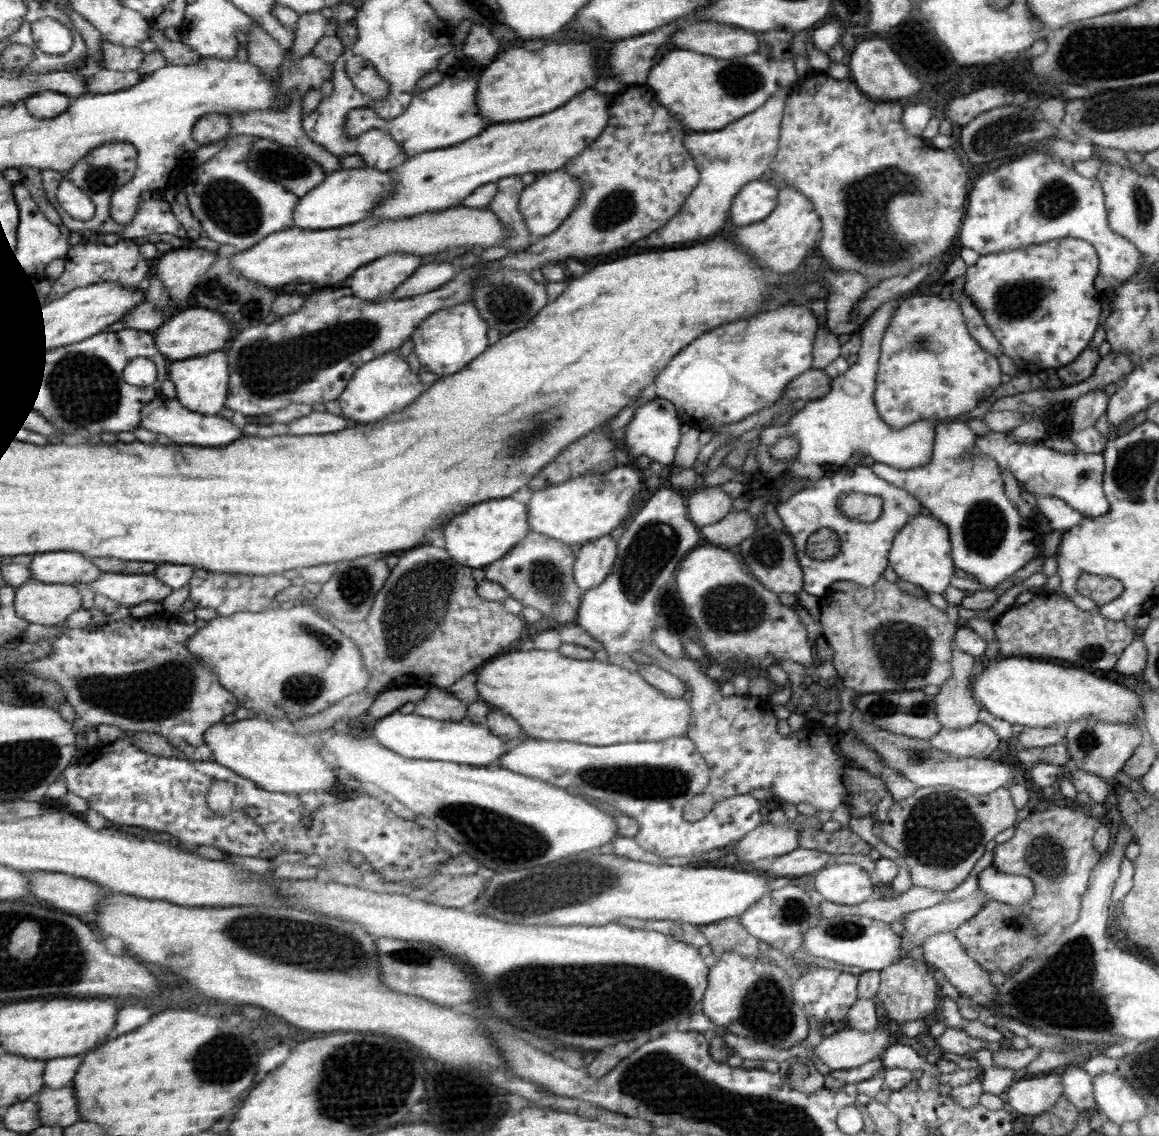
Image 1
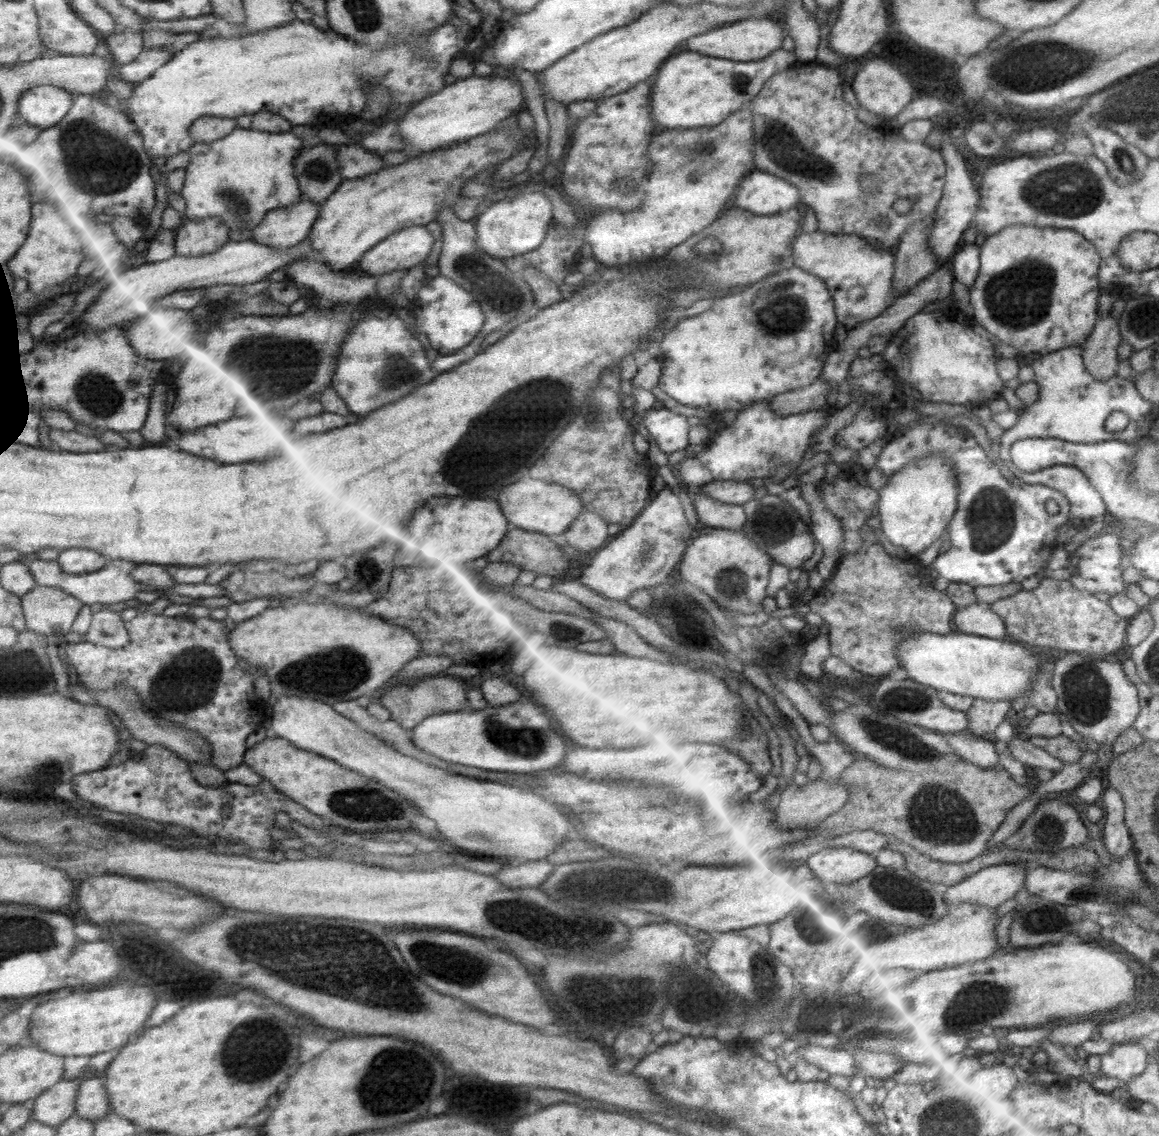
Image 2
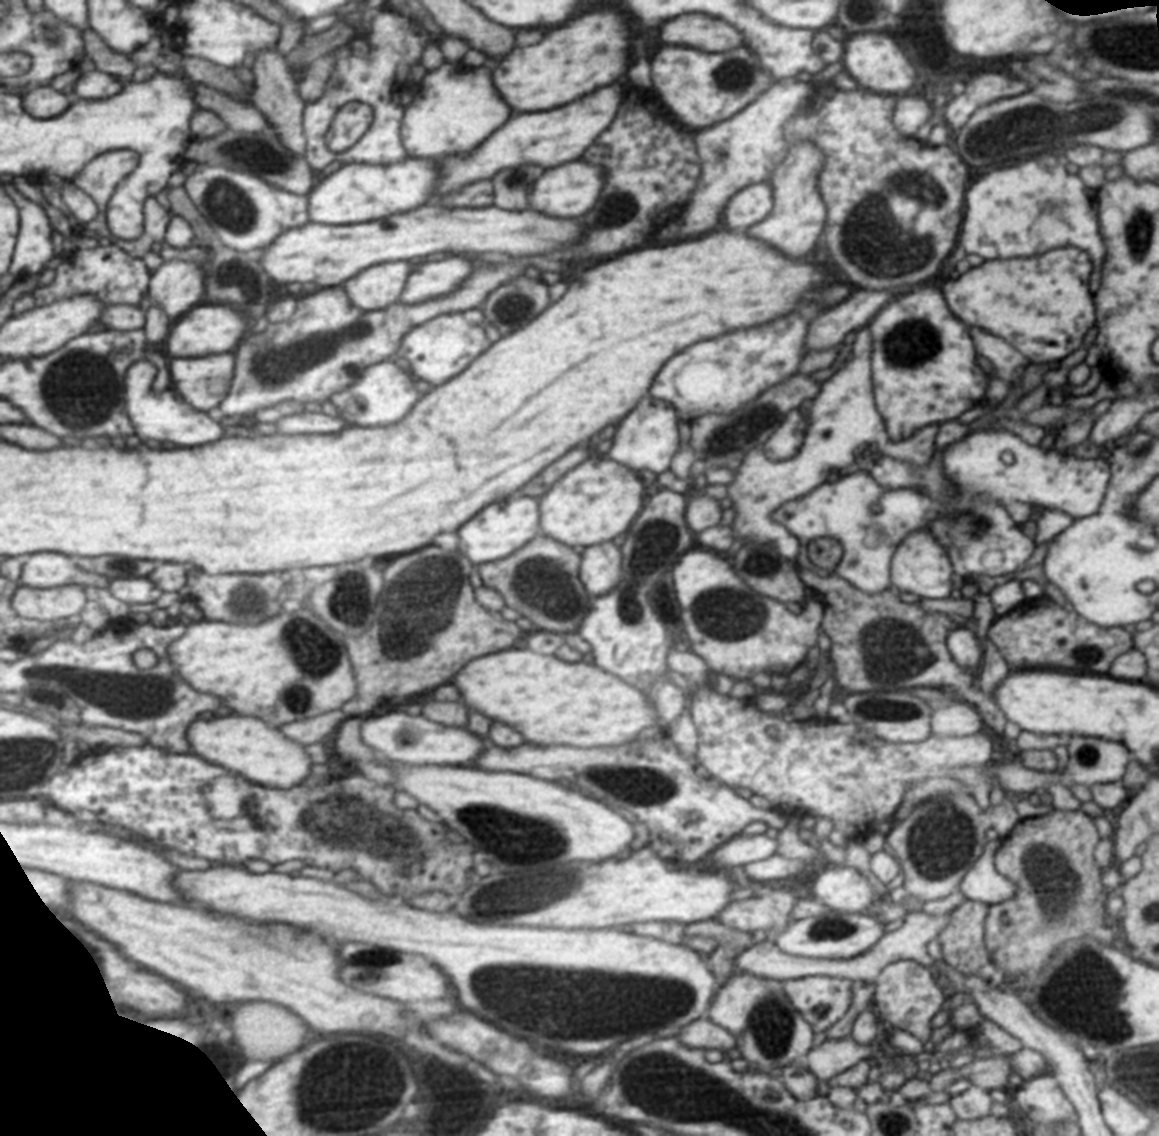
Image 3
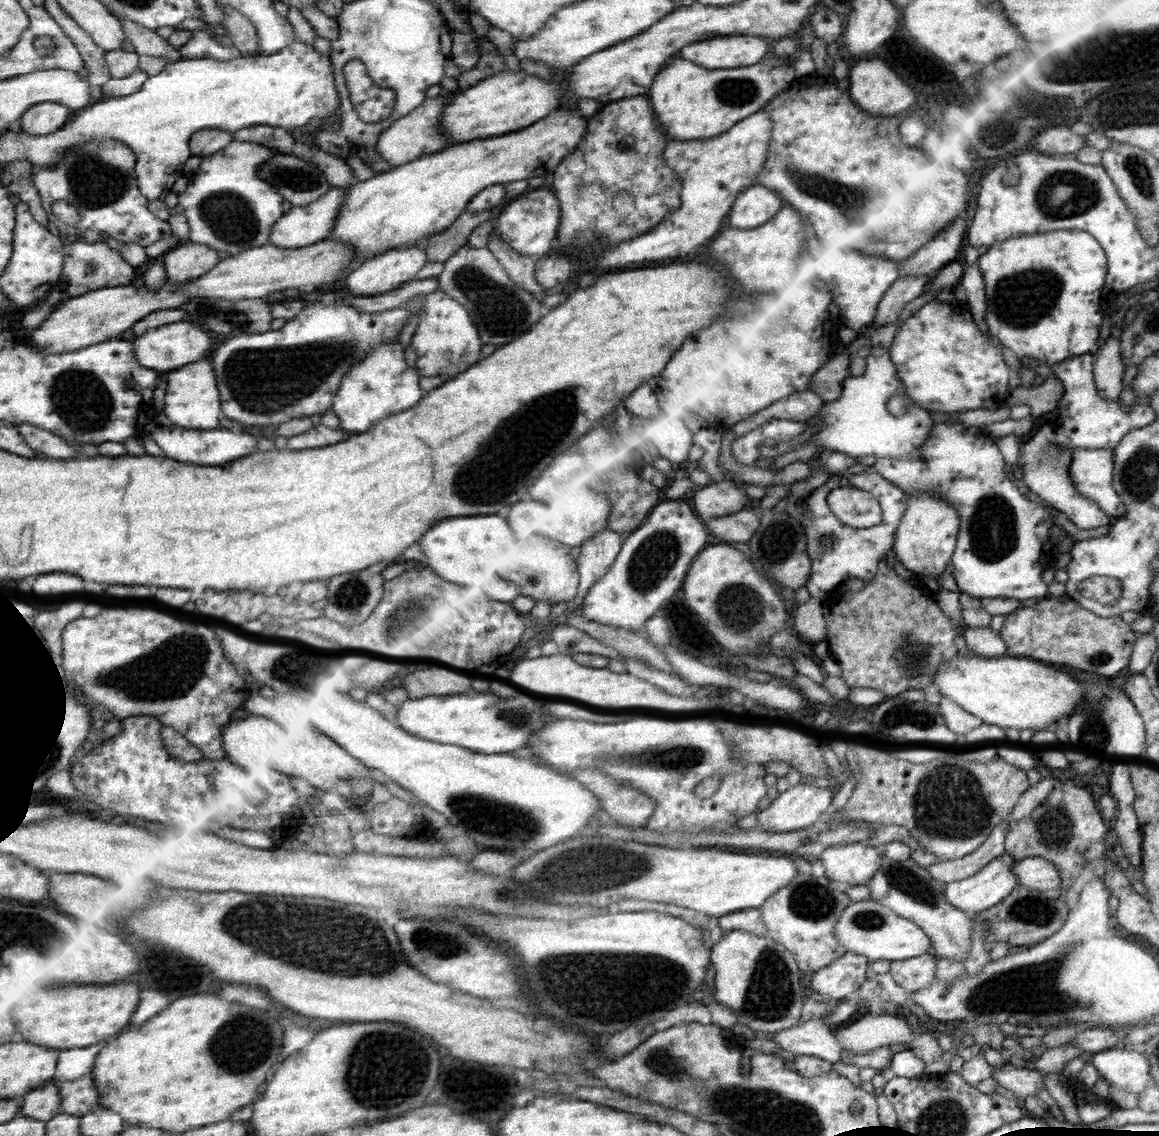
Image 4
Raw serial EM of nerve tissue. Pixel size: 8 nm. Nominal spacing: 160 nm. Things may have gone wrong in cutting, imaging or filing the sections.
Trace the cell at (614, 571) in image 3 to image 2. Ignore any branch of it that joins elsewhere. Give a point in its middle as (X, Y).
(589, 533)

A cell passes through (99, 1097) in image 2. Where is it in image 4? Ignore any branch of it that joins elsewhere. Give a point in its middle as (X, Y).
(80, 1099)

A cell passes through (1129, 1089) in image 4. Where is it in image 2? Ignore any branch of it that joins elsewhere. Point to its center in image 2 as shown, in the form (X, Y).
(1125, 1062)

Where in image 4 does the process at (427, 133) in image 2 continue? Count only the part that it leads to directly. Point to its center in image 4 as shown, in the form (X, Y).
(511, 101)

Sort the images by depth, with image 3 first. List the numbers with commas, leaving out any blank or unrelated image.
3, 1, 4, 2

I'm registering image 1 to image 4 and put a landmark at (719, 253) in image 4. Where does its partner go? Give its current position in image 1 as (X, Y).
(725, 245)

